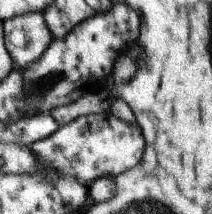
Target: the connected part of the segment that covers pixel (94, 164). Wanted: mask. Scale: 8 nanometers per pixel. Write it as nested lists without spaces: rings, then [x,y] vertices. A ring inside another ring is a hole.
[[[109,110],[102,115],[78,117],[30,146],[40,166],[46,168],[50,175],[74,178],[86,187],[98,177],[115,177],[134,168],[142,160],[145,148],[146,141],[139,124],[122,122],[114,118]]]

